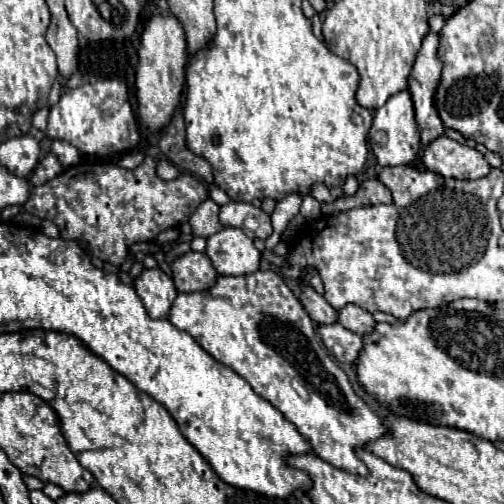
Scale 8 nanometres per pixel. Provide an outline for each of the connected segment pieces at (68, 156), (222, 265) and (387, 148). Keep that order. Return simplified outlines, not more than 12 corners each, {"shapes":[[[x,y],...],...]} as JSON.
{"shapes":[[[53,141],[55,153],[65,167],[79,163],[79,151],[67,141]],[[235,227],[207,237],[205,255],[219,275],[259,269],[261,253]],[[407,89],[375,111],[377,163],[409,165],[421,149]]]}

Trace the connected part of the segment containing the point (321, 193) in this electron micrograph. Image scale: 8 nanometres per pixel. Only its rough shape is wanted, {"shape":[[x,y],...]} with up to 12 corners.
{"shape":[[315,183],[309,195],[317,201],[333,201],[329,189],[323,183]]}

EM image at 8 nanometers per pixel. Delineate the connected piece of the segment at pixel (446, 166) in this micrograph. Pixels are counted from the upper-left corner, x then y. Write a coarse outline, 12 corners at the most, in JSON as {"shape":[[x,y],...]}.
{"shape":[[445,135],[423,149],[429,171],[481,179],[491,171],[477,149]]}

